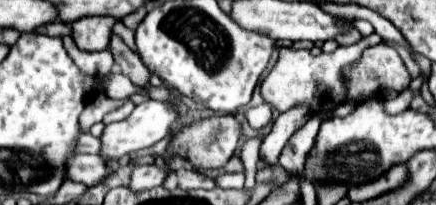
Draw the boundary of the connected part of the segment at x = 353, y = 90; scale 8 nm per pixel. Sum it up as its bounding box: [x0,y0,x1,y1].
[347,43,409,101]

